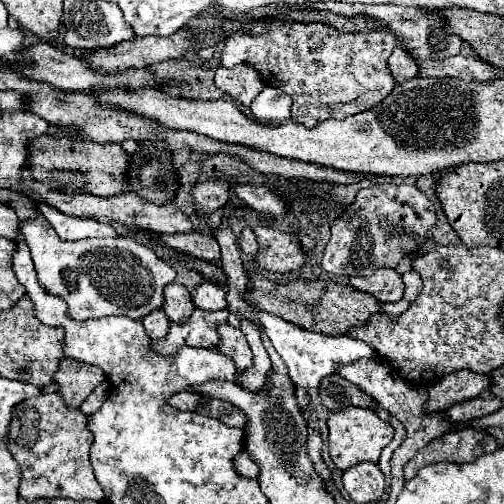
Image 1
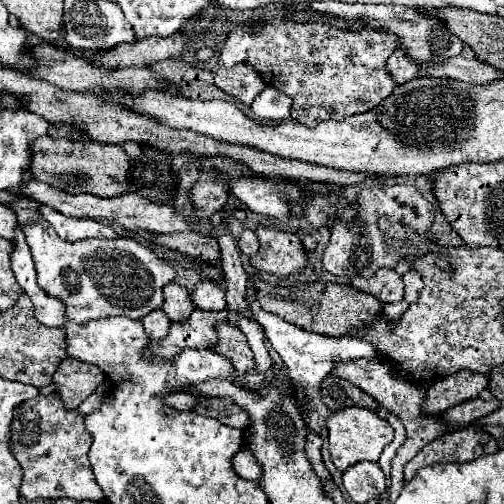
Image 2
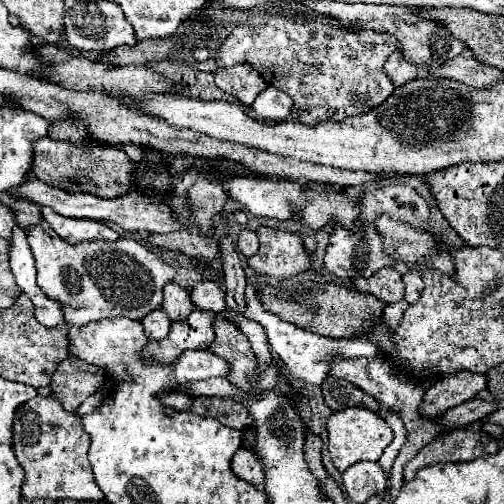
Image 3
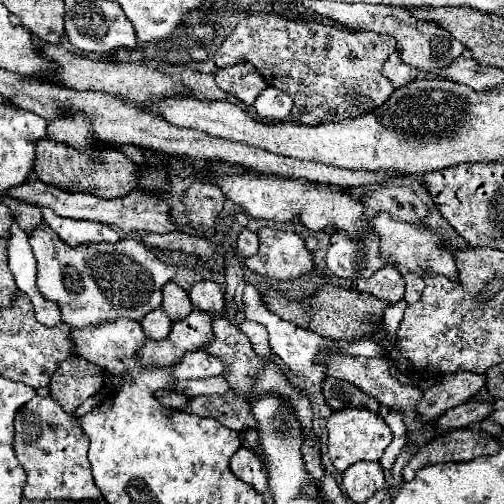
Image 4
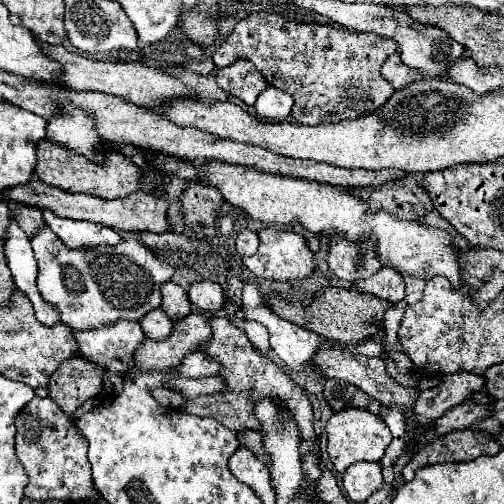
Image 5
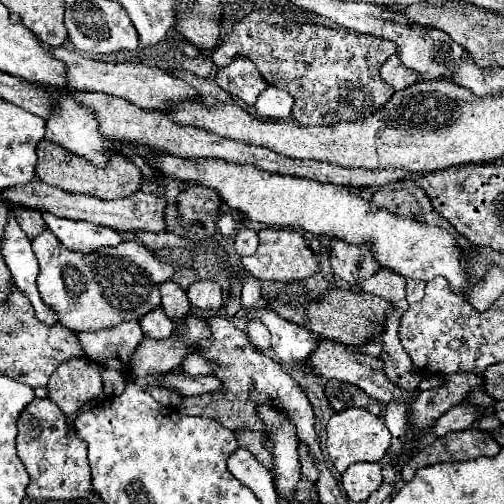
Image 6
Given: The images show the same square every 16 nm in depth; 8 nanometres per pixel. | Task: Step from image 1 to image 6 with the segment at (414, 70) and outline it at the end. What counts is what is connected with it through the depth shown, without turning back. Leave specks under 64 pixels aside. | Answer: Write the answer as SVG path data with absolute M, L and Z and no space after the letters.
M392 54L386 64L380 68L380 76L394 88L394 90L404 90L406 86L418 82L422 76L412 72L410 68L406 68L402 64L402 60L398 58L398 54Z

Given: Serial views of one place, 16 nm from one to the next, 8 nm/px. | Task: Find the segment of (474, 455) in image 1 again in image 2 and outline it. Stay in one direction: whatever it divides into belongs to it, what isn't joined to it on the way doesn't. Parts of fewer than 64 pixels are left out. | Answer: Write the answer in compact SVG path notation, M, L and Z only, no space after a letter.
M466 426L454 432L446 432L444 436L426 444L404 466L404 480L412 480L420 468L436 462L472 462L496 450L498 450L498 442L480 428Z

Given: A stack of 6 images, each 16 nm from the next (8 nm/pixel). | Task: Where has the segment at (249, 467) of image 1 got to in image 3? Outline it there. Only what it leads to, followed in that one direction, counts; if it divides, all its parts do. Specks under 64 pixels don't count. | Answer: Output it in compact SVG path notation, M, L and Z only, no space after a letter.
M240 448L240 452L232 458L232 468L234 468L234 474L238 474L242 480L250 480L250 482L256 484L260 490L264 488L264 486L262 486L262 478L264 478L262 466L260 466L260 462L252 456L252 452L250 452L248 448Z

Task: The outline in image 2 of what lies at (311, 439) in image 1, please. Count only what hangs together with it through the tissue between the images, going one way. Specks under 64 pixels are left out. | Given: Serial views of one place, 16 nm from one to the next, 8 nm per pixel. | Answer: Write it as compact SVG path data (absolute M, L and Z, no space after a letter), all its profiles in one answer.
M310 432L310 434L308 434L308 440L306 440L306 454L308 454L308 460L310 460L314 472L316 472L320 478L328 478L328 468L326 468L324 462L322 462L320 448L322 448L322 438L320 438L320 434Z

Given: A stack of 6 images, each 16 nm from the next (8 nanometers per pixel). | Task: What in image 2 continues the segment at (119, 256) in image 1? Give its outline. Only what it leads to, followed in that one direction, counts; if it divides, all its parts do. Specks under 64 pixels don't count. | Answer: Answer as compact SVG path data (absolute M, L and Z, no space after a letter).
M42 214L40 220L24 224L22 232L32 250L38 284L46 294L64 300L66 316L78 324L106 316L142 320L152 310L162 308L162 288L176 276L172 266L134 238L80 240L80 244L68 244L56 236Z

